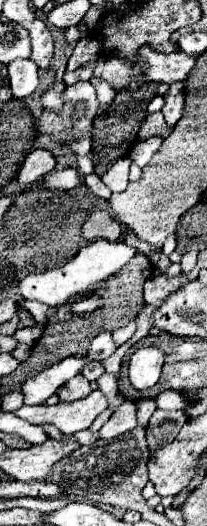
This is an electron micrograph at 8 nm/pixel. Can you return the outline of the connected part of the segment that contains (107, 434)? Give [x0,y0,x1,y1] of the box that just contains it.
[100,399,138,439]

